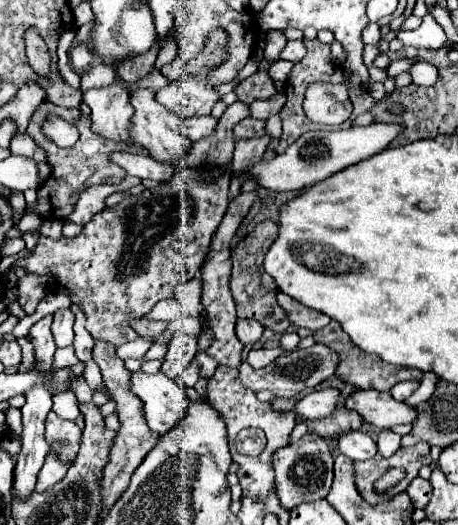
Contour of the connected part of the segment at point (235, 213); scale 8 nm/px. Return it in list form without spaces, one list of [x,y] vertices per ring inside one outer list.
[[[240,193],[238,197],[234,197],[228,205],[228,211],[216,231],[216,235],[212,237],[212,247],[208,253],[208,263],[204,263],[202,267],[202,305],[210,317],[210,327],[214,331],[214,343],[208,347],[208,355],[212,355],[220,365],[226,367],[240,367],[240,355],[244,345],[238,341],[236,333],[234,333],[234,325],[236,325],[236,309],[234,309],[234,299],[230,293],[230,269],[232,269],[232,261],[230,261],[230,243],[232,237],[236,235],[236,229],[242,221],[242,217],[248,213],[248,209],[252,207],[252,203],[256,201],[256,193]]]

